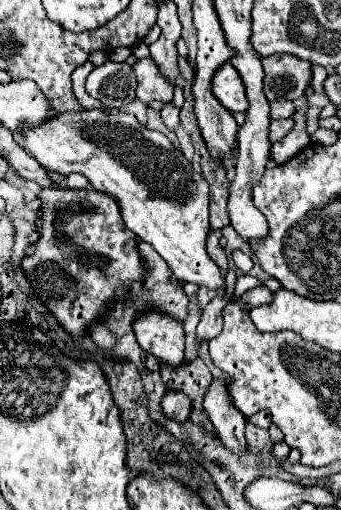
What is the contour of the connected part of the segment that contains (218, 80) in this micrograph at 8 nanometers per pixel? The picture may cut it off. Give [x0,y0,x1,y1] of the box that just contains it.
[214,63,248,113]

